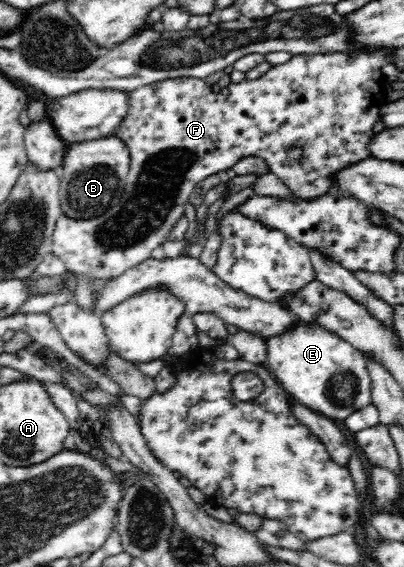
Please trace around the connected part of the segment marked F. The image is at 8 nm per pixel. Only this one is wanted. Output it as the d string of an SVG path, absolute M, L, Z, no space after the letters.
M380 50L379 52L328 52L328 54L293 55L286 63L271 66L260 78L254 80L246 78L238 83L231 82L228 86L220 89L209 87L204 79L182 77L167 78L152 84L145 84L136 90L131 90L128 95L128 112L125 114L120 126L114 130L114 135L122 139L126 146L128 146L128 149L130 149L131 166L124 190L120 196L116 197L115 203L98 218L80 220L70 218L62 213L56 221L55 229L53 230L52 252L62 260L67 270L75 273L76 276L99 278L100 280L116 278L124 274L125 270L139 265L147 258L150 258L152 250L163 244L168 232L174 228L178 218L183 216L184 205L189 202L190 193L198 182L208 178L208 176L232 169L237 162L240 162L240 158L246 158L246 156L262 158L264 162L268 163L271 173L281 178L291 192L302 199L308 199L309 201L326 194L334 186L334 176L340 173L340 170L343 170L344 167L356 165L357 162L370 157L368 142L370 142L370 138L373 136L372 129L379 118L379 108L382 104L386 104L381 90L382 82L386 81L382 75L382 67L388 64L385 52L386 50Z

